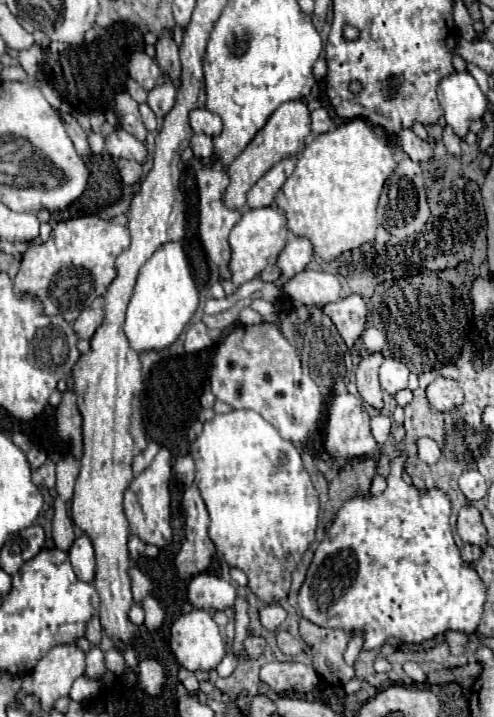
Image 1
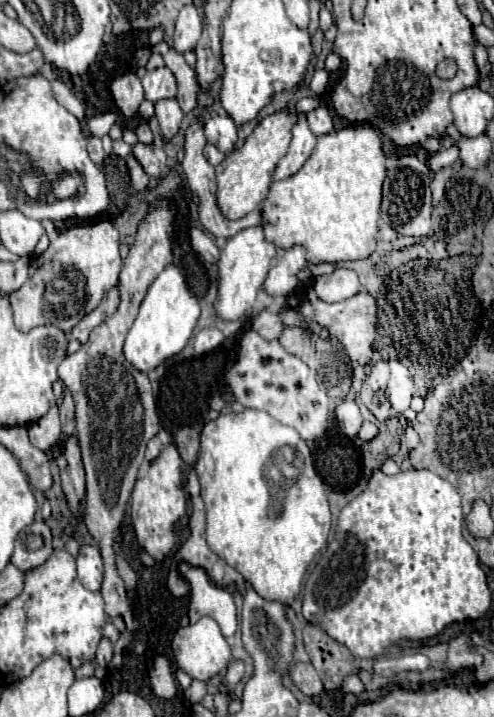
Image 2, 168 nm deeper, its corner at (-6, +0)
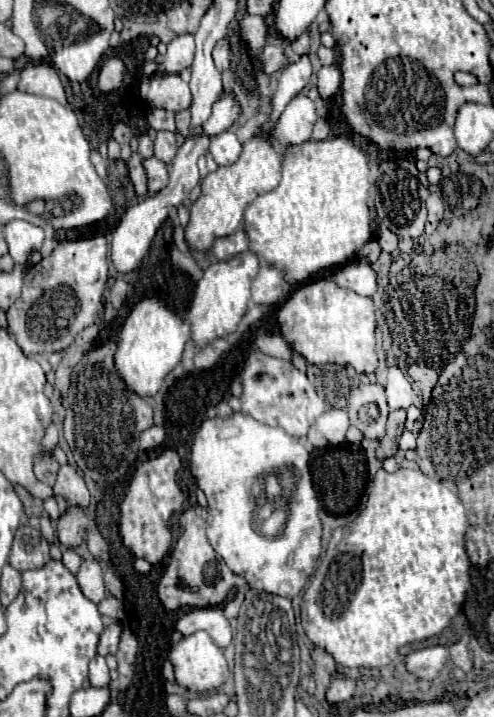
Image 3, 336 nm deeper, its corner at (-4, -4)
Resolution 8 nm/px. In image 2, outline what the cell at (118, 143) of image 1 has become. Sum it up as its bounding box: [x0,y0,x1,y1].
[132,144,166,176]

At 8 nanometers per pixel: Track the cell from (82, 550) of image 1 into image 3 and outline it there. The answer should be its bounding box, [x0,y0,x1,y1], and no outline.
[76,560,106,604]

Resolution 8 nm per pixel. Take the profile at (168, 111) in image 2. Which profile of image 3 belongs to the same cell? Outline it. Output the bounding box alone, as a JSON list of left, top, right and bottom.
[154,130,178,166]

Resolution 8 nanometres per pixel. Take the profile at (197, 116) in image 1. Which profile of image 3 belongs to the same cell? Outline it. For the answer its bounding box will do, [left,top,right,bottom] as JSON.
[210,130,242,166]

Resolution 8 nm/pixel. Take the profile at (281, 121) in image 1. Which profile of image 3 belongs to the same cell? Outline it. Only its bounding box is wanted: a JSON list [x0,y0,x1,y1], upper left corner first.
[186,136,280,252]

